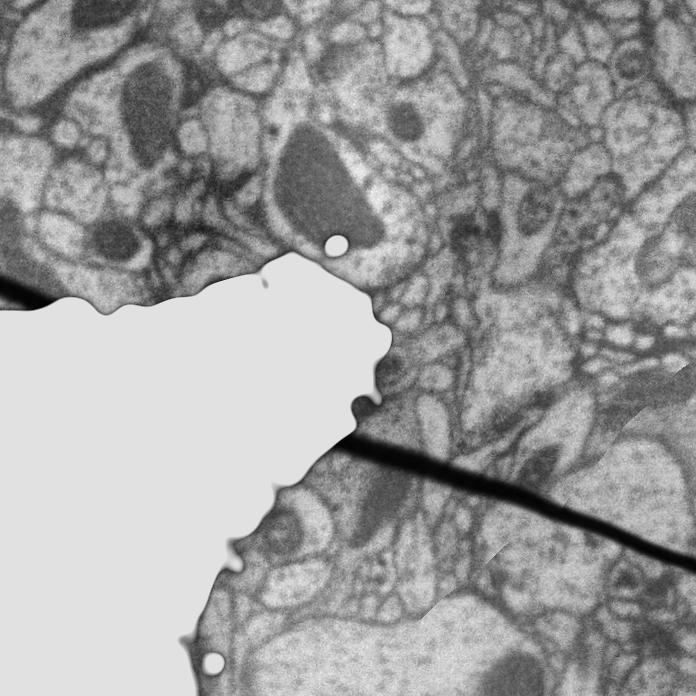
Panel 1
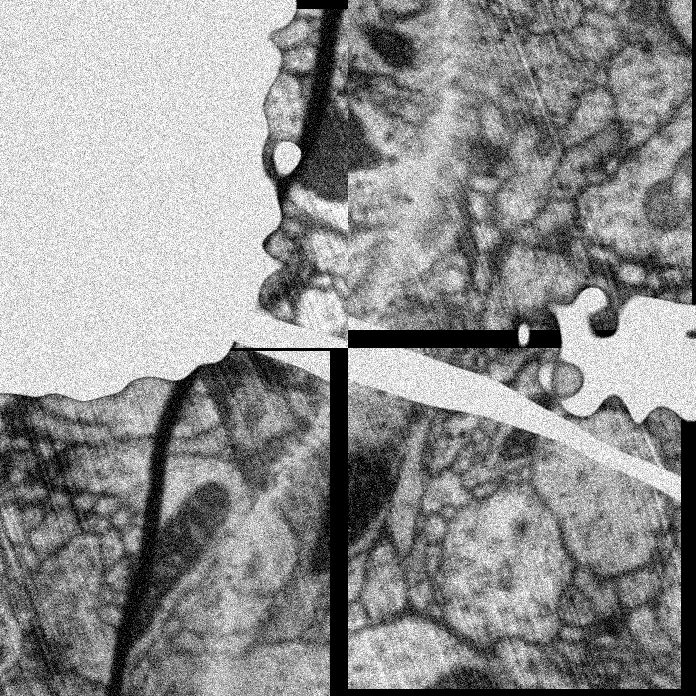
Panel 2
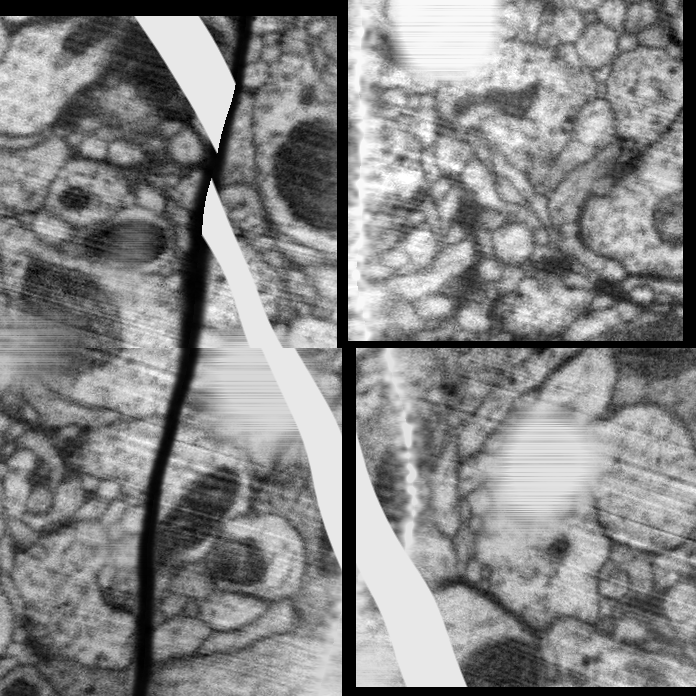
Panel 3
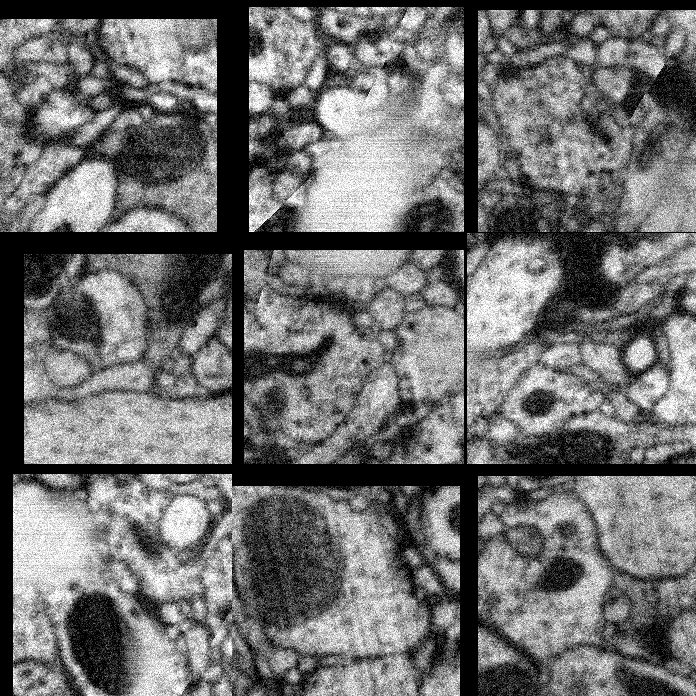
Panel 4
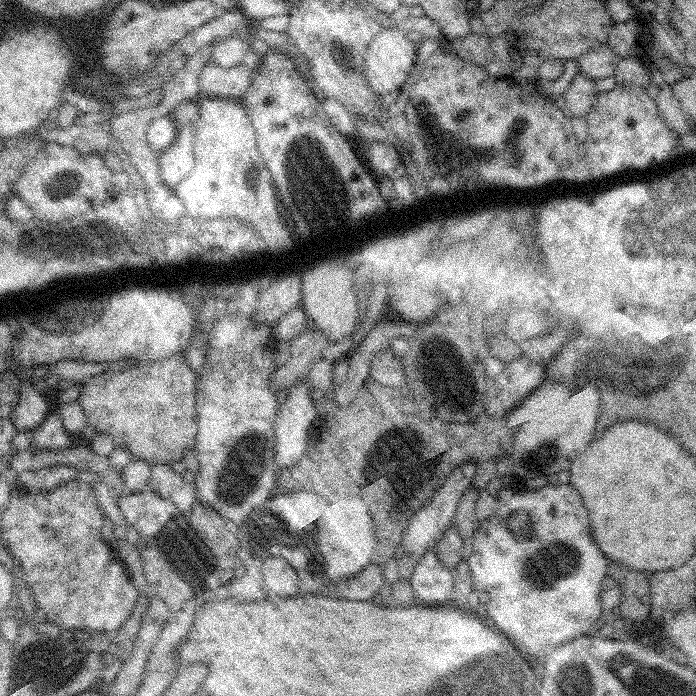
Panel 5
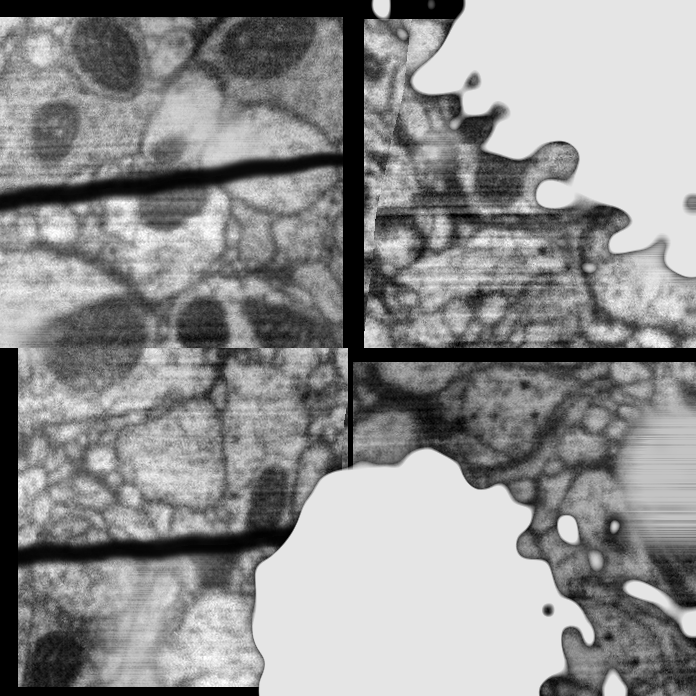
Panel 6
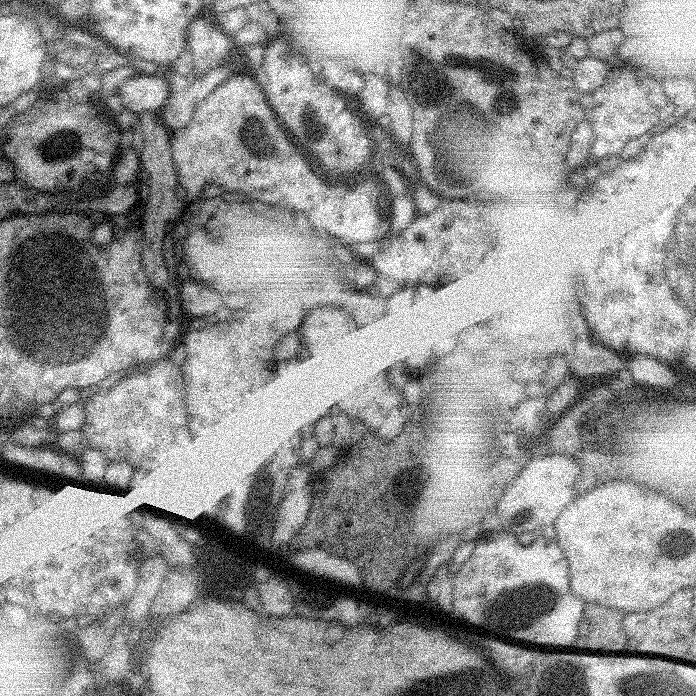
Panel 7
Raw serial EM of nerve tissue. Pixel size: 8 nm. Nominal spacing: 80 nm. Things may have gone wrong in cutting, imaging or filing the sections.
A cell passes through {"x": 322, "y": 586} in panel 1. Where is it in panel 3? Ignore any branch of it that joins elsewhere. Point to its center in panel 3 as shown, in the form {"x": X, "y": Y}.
{"x": 225, "y": 611}

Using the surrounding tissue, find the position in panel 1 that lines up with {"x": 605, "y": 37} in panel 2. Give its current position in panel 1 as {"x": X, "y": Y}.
{"x": 597, "y": 91}

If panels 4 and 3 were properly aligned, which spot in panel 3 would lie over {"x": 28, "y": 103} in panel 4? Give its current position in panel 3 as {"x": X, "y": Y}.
{"x": 497, "y": 299}

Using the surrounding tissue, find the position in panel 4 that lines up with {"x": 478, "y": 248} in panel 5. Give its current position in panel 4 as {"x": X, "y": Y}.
{"x": 36, "y": 48}

